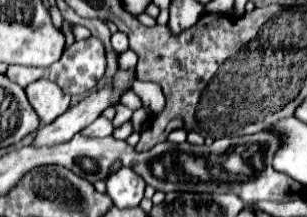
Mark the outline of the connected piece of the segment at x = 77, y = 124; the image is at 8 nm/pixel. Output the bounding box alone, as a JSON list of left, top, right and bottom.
[33,71,133,147]

